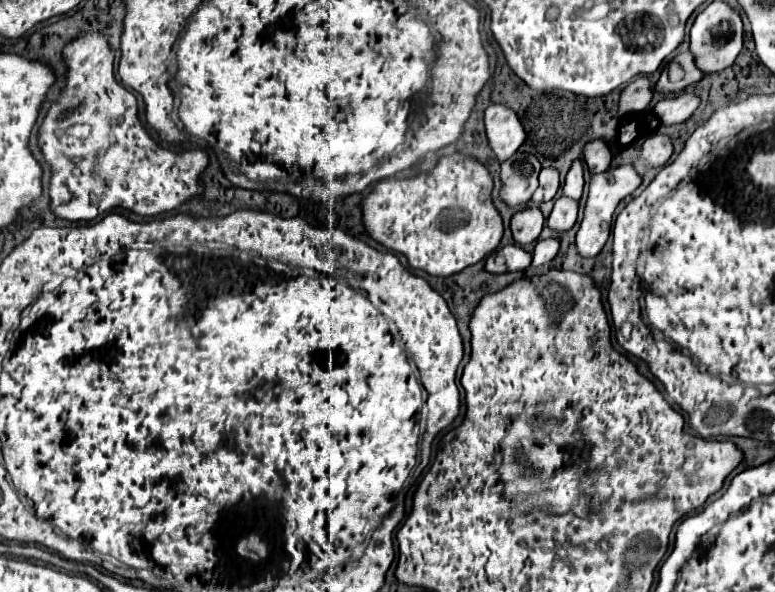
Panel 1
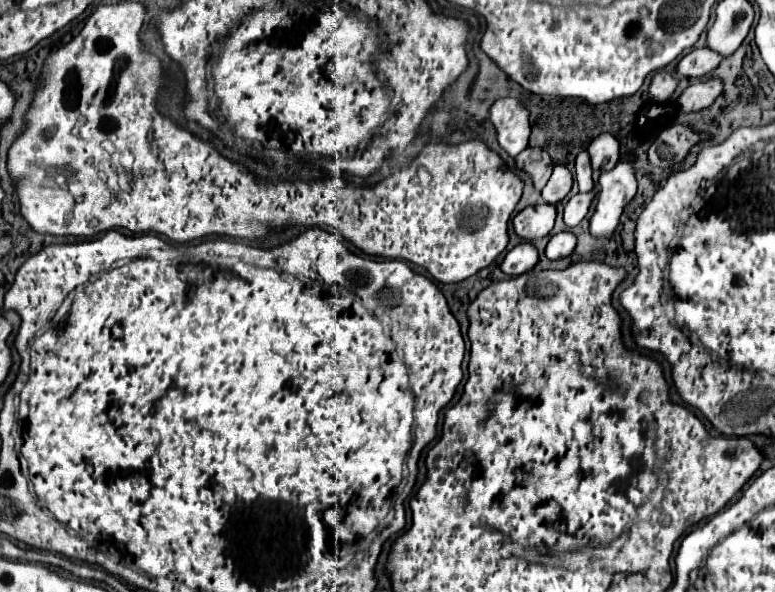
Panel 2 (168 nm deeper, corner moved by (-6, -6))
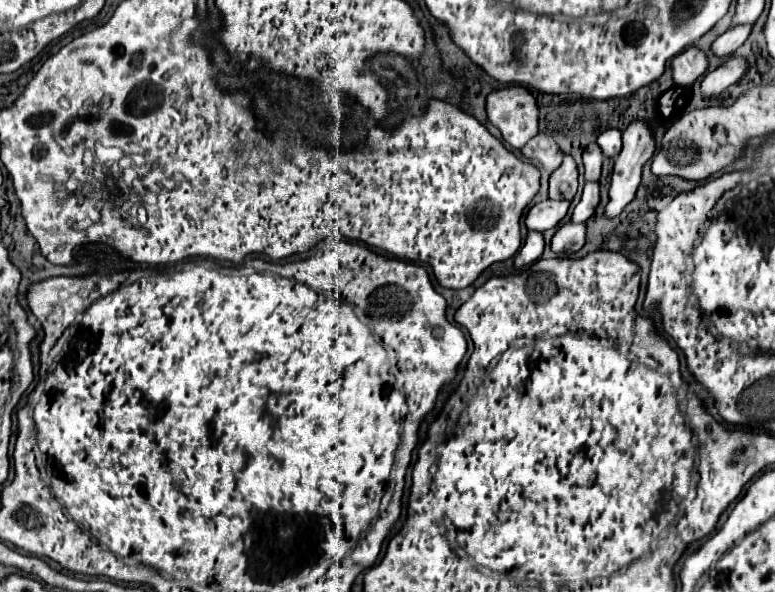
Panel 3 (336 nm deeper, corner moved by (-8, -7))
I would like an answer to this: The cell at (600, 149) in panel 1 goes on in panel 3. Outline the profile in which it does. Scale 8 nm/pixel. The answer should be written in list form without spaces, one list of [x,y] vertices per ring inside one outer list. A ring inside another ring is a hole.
[[[611,128],[611,130],[605,130],[599,138],[597,138],[597,144],[601,146],[603,154],[607,158],[615,158],[619,152],[621,152],[621,132]]]

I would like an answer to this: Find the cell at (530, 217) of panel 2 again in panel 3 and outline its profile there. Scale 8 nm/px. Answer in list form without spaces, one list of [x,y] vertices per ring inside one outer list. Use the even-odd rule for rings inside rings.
[[[545,200],[545,202],[539,202],[535,204],[527,218],[525,218],[525,224],[529,230],[539,230],[539,232],[545,232],[549,228],[555,228],[567,214],[569,210],[569,202],[567,200]]]

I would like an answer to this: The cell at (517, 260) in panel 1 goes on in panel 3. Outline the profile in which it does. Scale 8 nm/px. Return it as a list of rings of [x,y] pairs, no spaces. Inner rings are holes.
[[[529,232],[527,234],[527,240],[525,244],[519,248],[519,252],[515,254],[515,268],[517,270],[523,270],[527,266],[531,266],[535,260],[541,258],[543,254],[543,248],[545,248],[545,240],[543,240],[543,234],[541,232]]]

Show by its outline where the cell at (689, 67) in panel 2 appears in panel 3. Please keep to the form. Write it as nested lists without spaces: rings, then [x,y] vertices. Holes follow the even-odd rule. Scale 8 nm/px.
[[[747,24],[731,26],[725,34],[721,34],[721,36],[713,42],[713,46],[711,46],[713,54],[715,54],[715,56],[733,54],[733,52],[747,40],[747,36],[751,34],[751,30],[753,30],[753,26],[747,26]]]

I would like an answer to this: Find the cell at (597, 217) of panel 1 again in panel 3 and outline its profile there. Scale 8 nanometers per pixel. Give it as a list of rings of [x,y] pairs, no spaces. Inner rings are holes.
[[[633,120],[623,130],[623,150],[615,158],[609,204],[605,208],[607,216],[617,216],[635,198],[643,164],[653,156],[653,152],[655,138],[649,124],[645,120]]]

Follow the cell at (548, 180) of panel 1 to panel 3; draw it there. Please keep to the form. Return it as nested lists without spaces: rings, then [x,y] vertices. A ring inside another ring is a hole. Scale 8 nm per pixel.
[[[571,156],[563,158],[563,164],[551,174],[549,180],[549,198],[553,200],[573,200],[577,192],[579,170]]]

